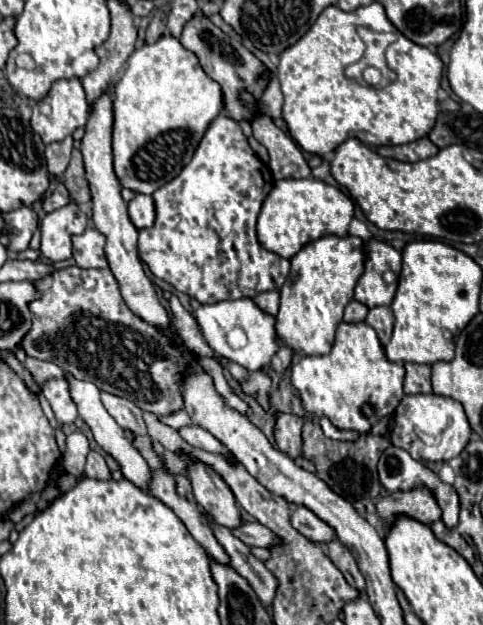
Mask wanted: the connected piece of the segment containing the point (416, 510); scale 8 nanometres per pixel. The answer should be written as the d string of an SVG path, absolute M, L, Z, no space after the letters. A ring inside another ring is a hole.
M425 485L413 487L409 491L397 491L393 495L379 499L377 513L381 517L385 531L393 525L395 517L401 513L409 515L425 525L431 525L433 521L441 519L441 509L437 505L437 499L431 493L431 489Z

